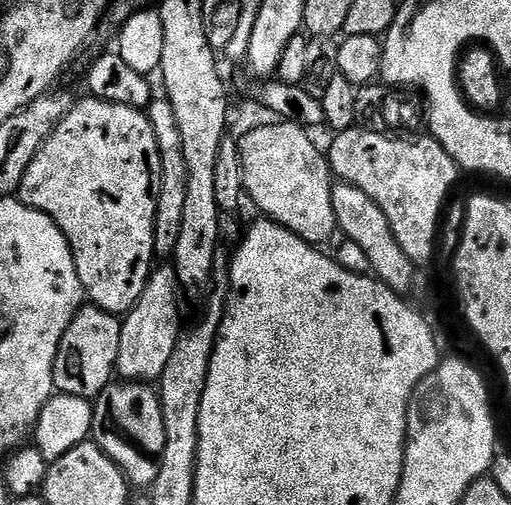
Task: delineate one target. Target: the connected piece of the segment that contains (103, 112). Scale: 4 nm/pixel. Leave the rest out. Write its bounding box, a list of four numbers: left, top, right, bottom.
[19,97,161,317]

